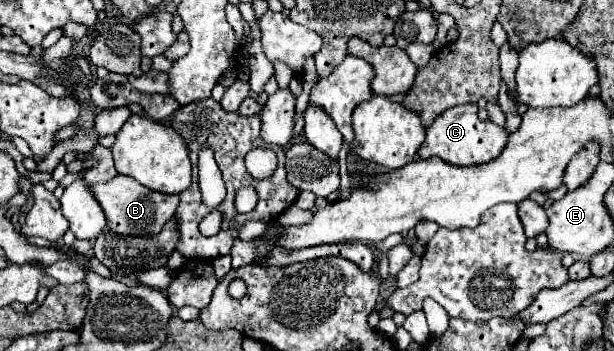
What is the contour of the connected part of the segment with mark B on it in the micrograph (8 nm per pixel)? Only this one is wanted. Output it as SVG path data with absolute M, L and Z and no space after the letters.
M115 176L111 182L95 184L91 188L93 188L93 194L97 196L97 202L101 204L103 212L107 216L111 232L115 232L115 234L153 236L153 234L161 232L163 224L169 220L169 216L175 214L177 204L179 204L179 196L153 192L127 176Z

